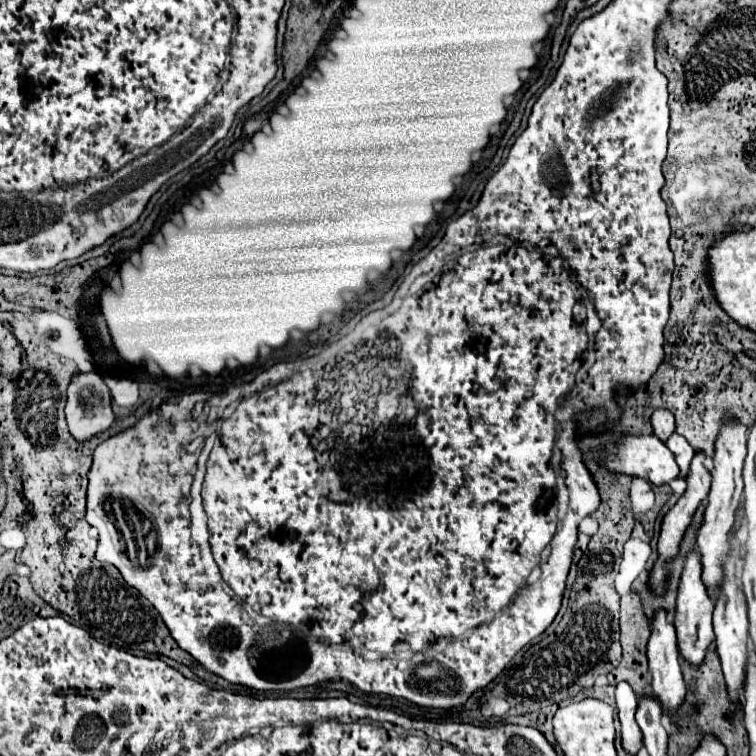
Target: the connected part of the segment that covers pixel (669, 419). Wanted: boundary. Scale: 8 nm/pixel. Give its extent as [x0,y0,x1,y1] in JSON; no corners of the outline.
[652,409,674,441]

